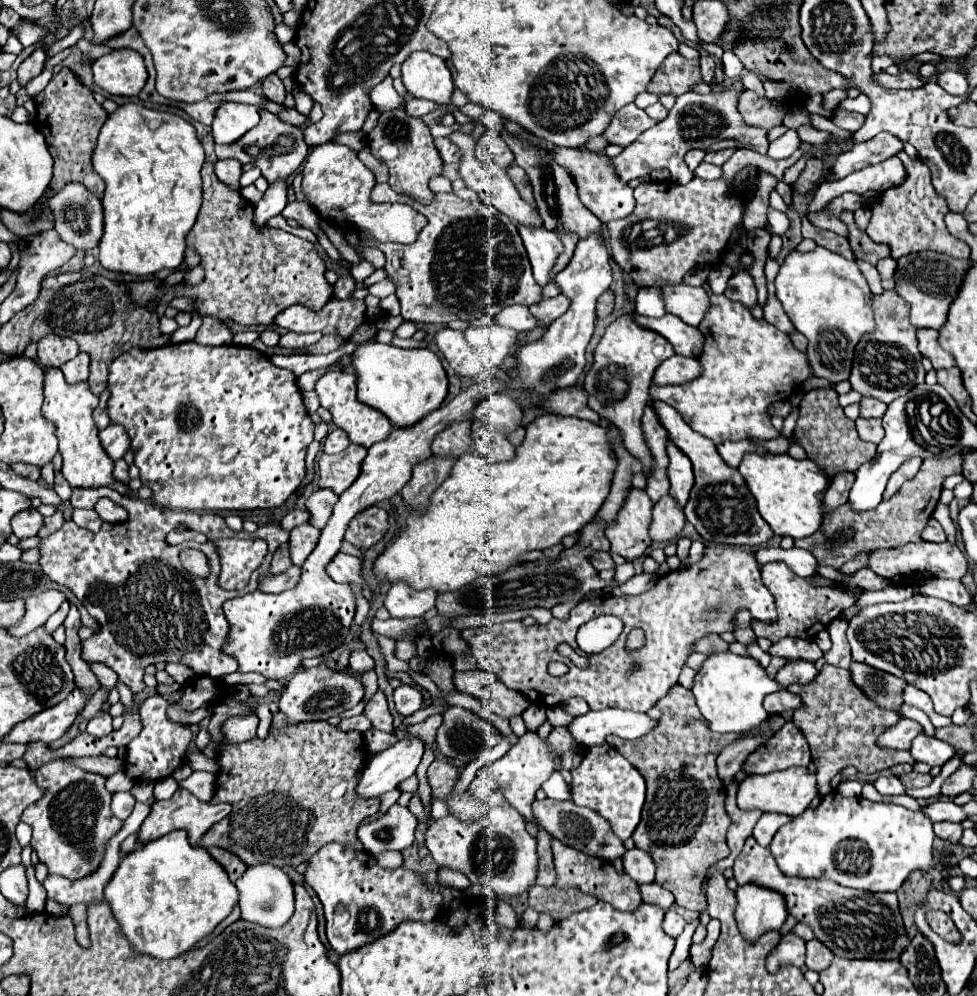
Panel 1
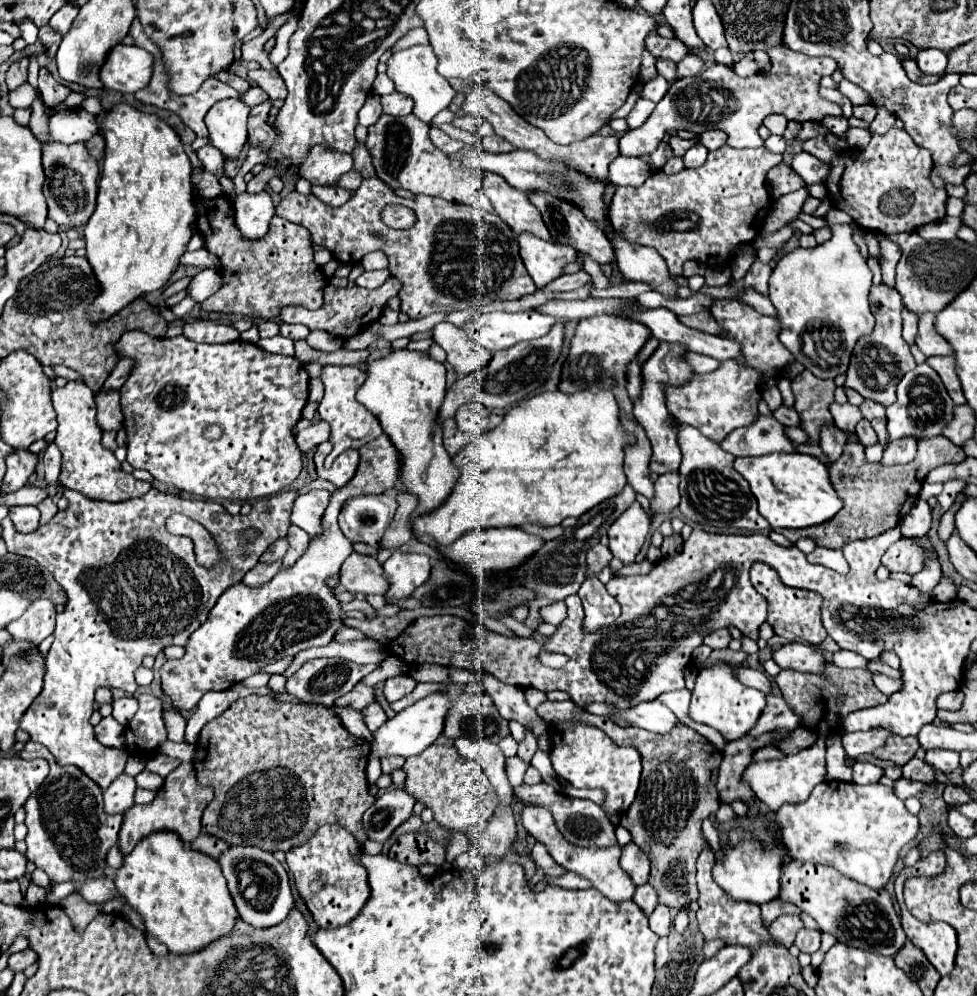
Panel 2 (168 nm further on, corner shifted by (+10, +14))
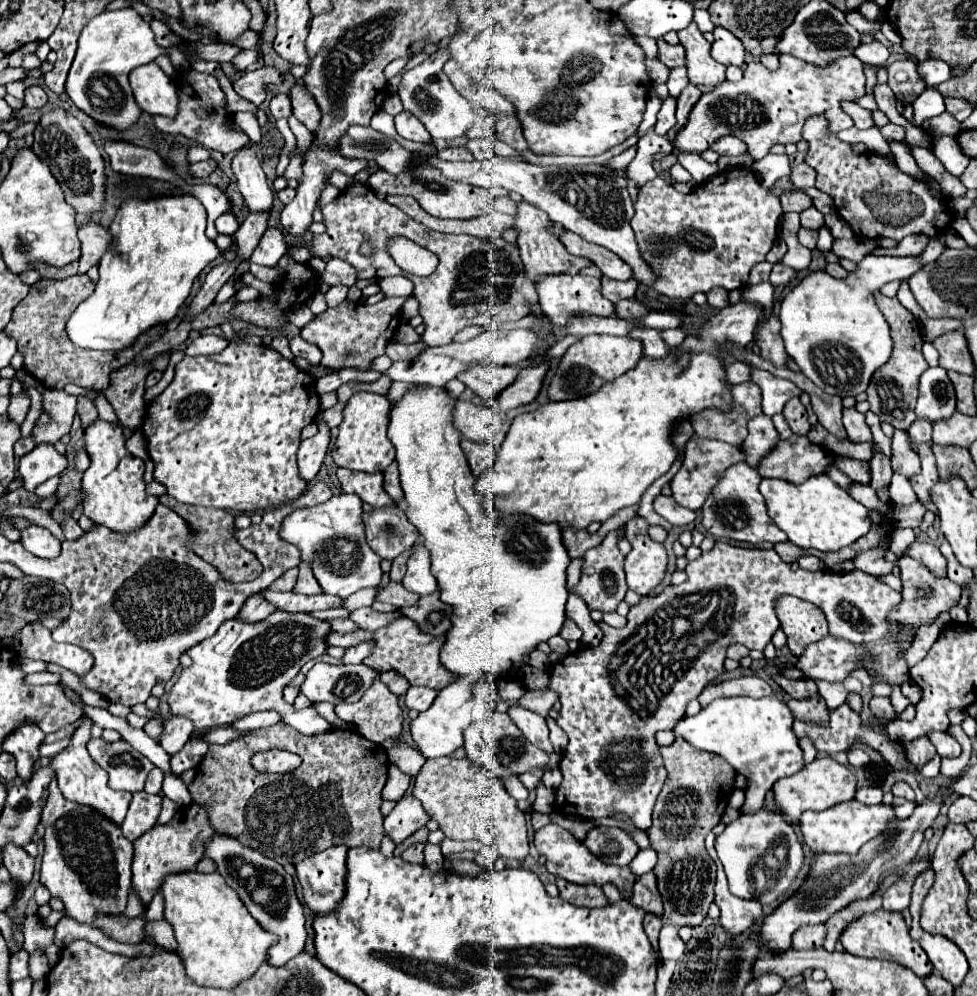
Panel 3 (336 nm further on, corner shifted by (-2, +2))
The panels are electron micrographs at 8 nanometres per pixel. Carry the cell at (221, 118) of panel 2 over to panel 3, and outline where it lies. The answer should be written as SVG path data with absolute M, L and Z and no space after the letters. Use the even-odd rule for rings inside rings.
M246 144L236 152L232 160L232 170L236 174L236 186L244 196L244 204L250 214L270 214L274 208L274 192L268 186L266 174L254 154L254 144Z

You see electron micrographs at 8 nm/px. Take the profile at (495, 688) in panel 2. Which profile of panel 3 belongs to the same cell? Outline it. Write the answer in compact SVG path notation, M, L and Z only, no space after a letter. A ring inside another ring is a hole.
M512 706L508 714L510 714L512 722L522 730L522 734L534 746L538 746L544 752L552 752L554 750L554 746L552 746L552 742L548 738L548 724L546 724L544 716L540 716L536 712L530 712L530 710L522 708L522 706Z

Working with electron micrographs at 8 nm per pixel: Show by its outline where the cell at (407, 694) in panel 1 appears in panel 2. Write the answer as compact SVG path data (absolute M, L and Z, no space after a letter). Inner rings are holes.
M400 674L394 678L388 678L384 684L384 696L388 698L388 702L396 702L400 698L404 698L406 694L410 694L416 688L416 680L412 676Z

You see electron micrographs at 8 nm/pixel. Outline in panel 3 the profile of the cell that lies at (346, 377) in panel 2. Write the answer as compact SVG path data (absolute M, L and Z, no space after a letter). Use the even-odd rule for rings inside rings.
M358 392L350 398L344 408L344 420L340 424L340 434L332 448L332 460L336 466L356 470L356 472L384 472L394 462L394 446L386 436L390 424L390 402L384 396Z

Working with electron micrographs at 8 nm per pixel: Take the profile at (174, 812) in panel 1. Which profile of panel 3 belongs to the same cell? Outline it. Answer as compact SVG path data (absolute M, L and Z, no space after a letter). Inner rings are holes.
M190 804L186 808L180 808L168 824L164 826L156 824L152 830L144 834L144 838L138 838L138 842L134 842L132 890L140 896L144 906L150 904L150 900L160 890L168 874L180 874L180 872L194 870L198 860L204 856L204 840L210 838L212 832L214 830L208 822L208 808Z

